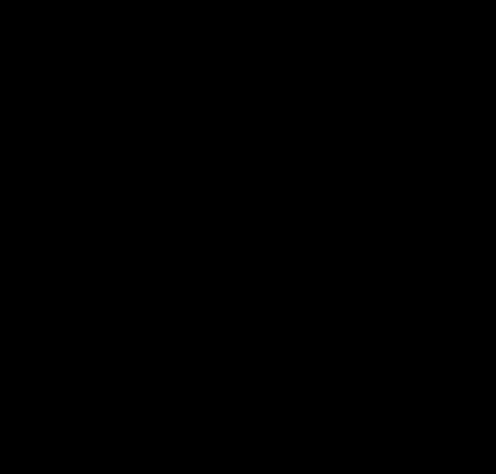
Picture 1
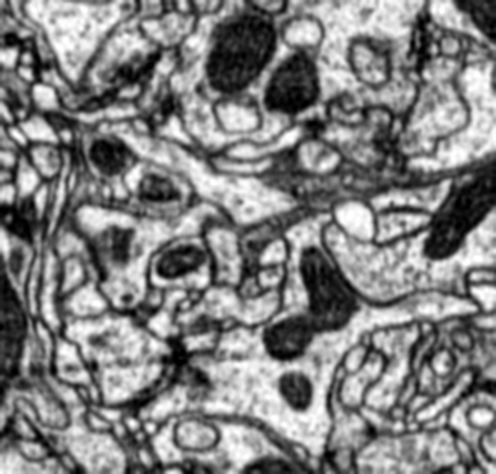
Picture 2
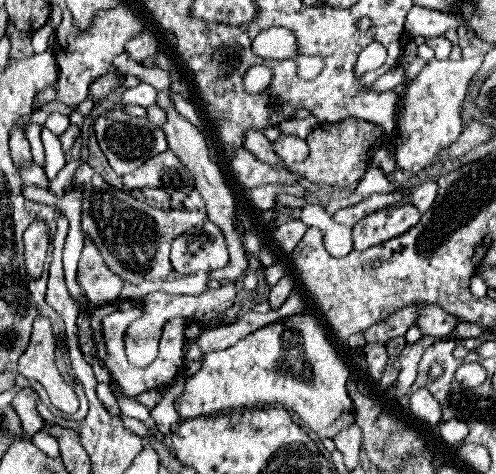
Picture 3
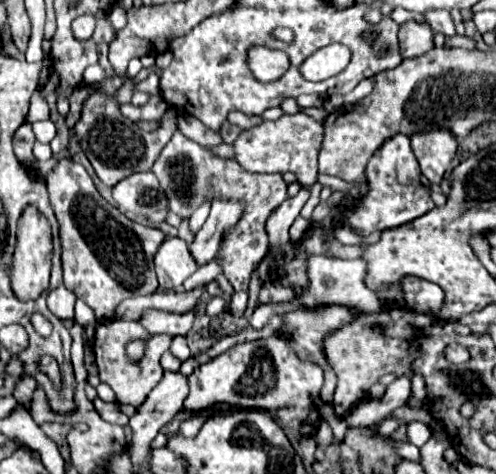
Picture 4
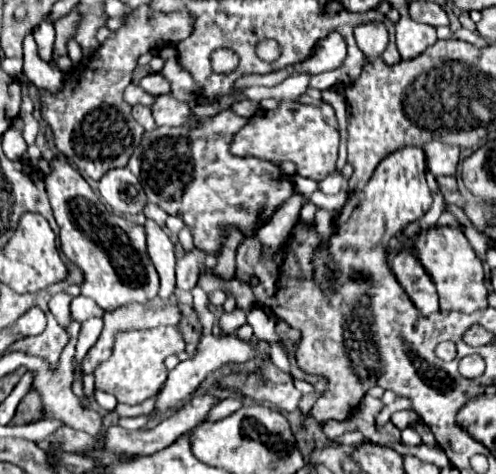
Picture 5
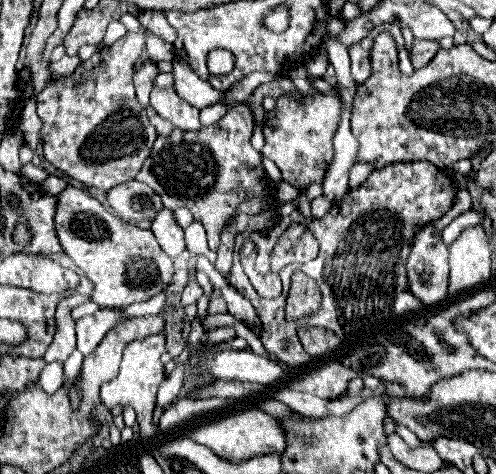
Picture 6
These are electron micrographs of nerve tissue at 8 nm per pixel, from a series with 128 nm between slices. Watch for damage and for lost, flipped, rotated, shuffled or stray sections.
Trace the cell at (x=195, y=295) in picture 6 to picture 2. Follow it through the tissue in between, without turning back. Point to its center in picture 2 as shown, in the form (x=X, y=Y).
(x=248, y=200)

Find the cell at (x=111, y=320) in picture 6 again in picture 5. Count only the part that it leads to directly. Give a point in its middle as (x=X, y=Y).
(x=91, y=330)

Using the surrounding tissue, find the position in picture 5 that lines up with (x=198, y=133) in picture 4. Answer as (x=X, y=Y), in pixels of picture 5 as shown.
(x=190, y=128)

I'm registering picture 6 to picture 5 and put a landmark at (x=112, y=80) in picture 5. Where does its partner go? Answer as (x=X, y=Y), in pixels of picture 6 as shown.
(x=119, y=88)

